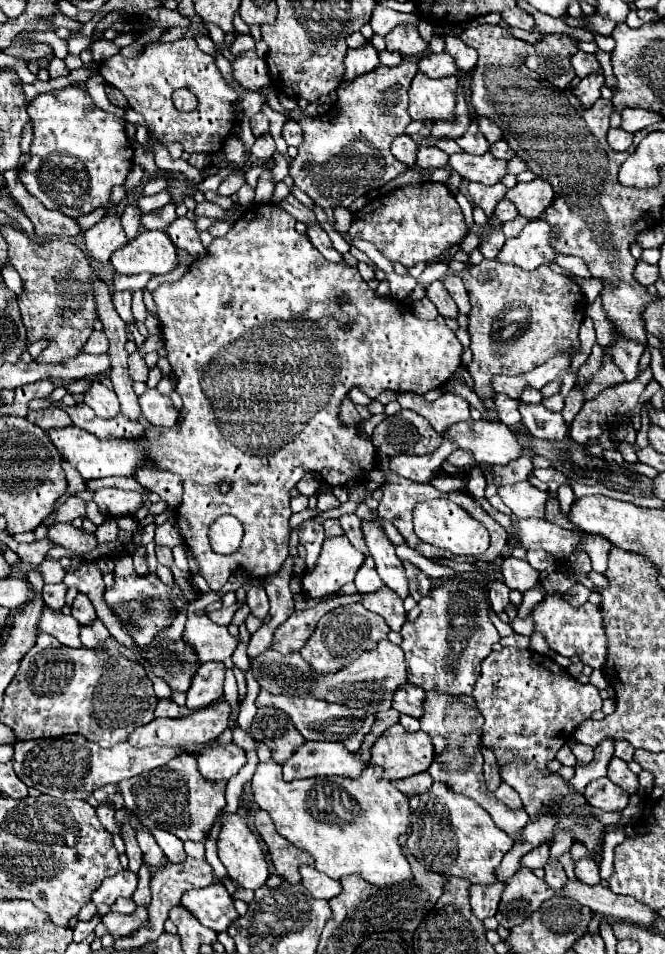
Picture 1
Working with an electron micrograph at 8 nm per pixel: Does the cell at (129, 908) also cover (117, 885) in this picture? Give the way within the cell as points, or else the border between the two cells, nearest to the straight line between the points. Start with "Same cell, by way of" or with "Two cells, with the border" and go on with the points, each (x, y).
Two cells, with the border (111, 906), (119, 897), (131, 898)

